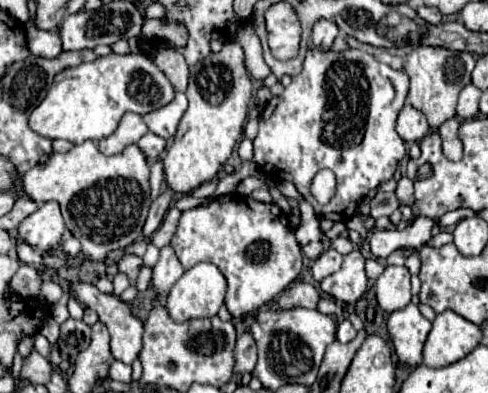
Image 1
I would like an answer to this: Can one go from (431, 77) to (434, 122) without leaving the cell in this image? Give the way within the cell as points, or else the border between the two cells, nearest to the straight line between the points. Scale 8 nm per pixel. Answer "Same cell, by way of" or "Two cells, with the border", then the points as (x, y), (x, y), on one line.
Same cell, by way of (444, 98)

